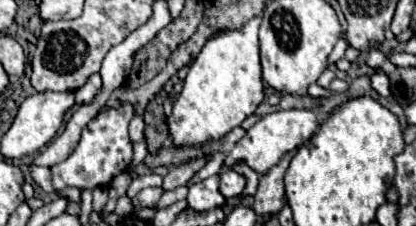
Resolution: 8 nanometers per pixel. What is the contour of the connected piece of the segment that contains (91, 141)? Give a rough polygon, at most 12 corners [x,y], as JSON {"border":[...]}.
{"border":[[130,104],[102,108],[66,160],[54,188],[108,188],[134,150]]}

